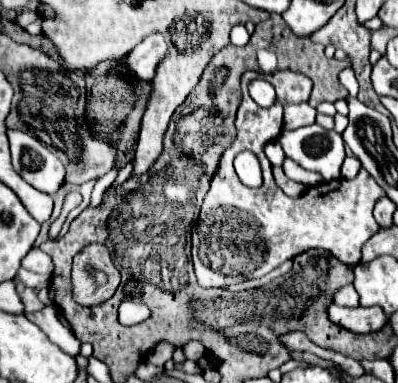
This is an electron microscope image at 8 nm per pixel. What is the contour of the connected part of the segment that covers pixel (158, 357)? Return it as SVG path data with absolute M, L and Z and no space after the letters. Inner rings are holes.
M161 342L159 346L153 346L153 350L149 350L147 354L147 362L151 362L153 366L163 366L167 360L171 360L173 356L173 346L169 342Z

